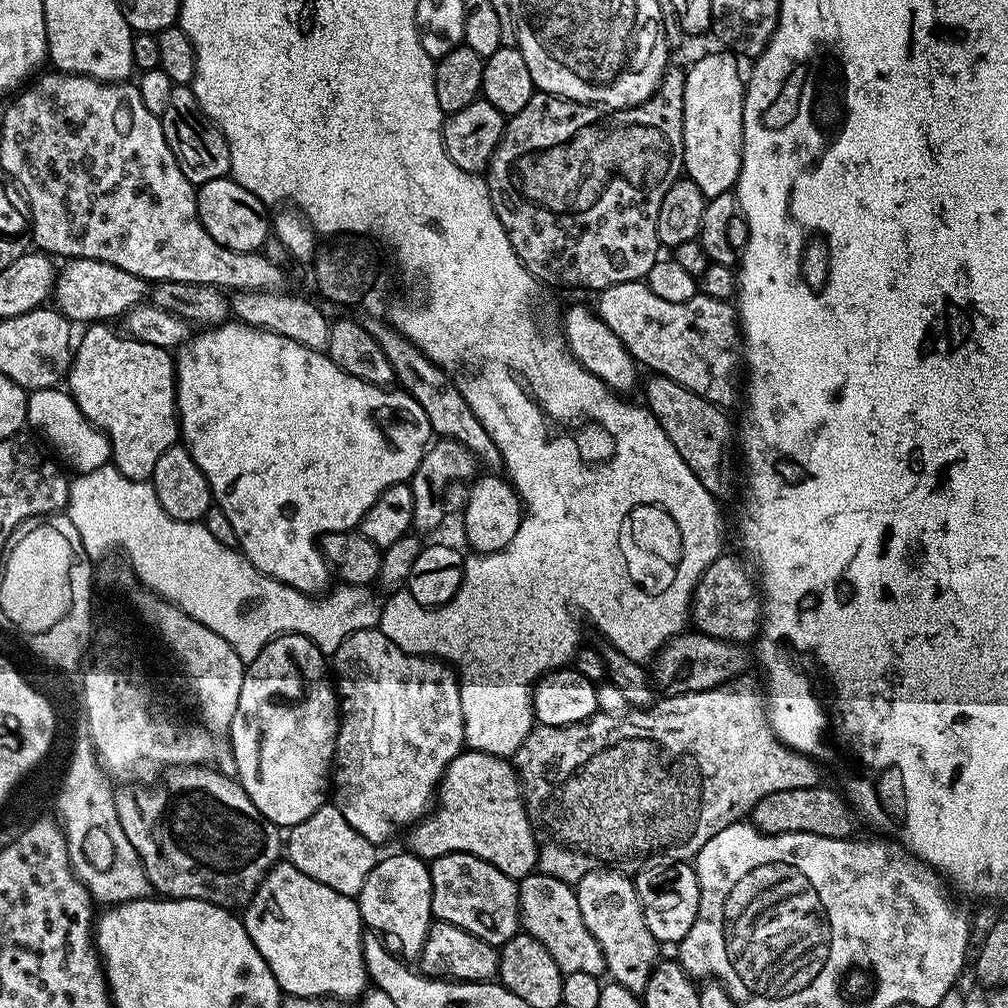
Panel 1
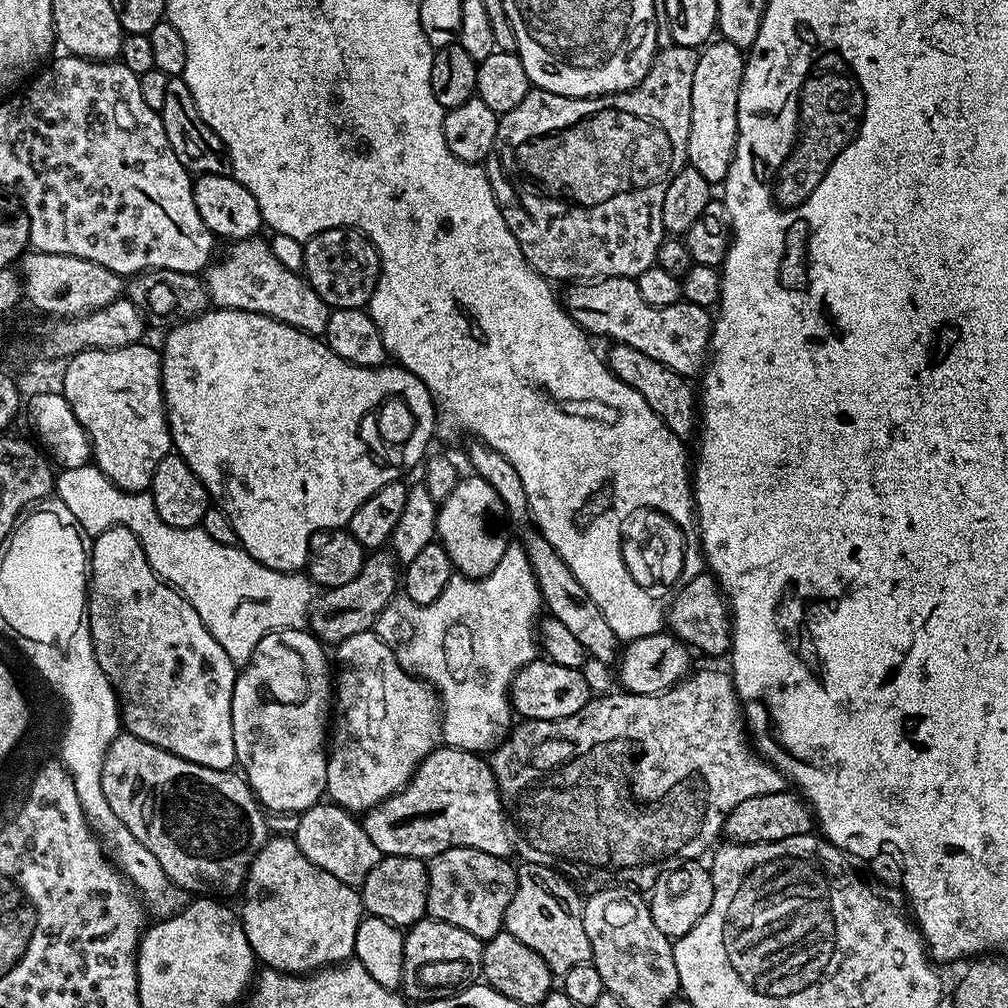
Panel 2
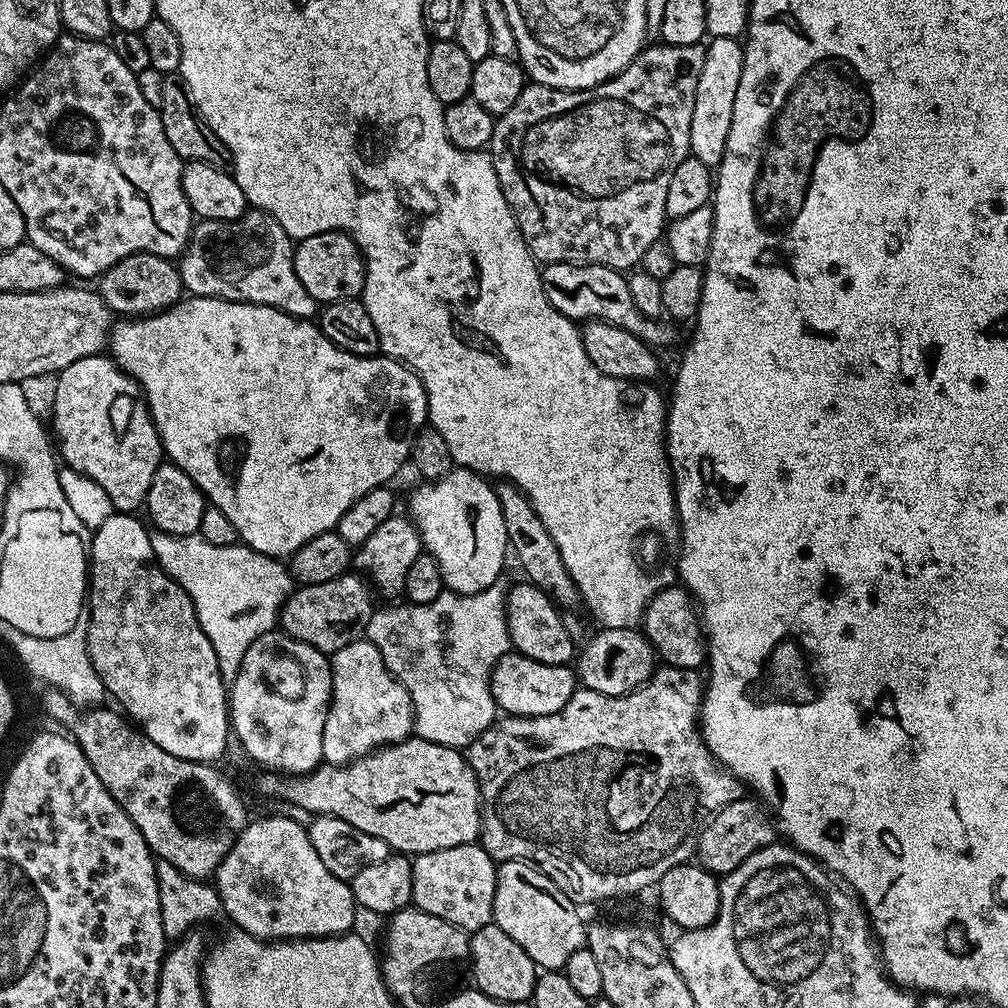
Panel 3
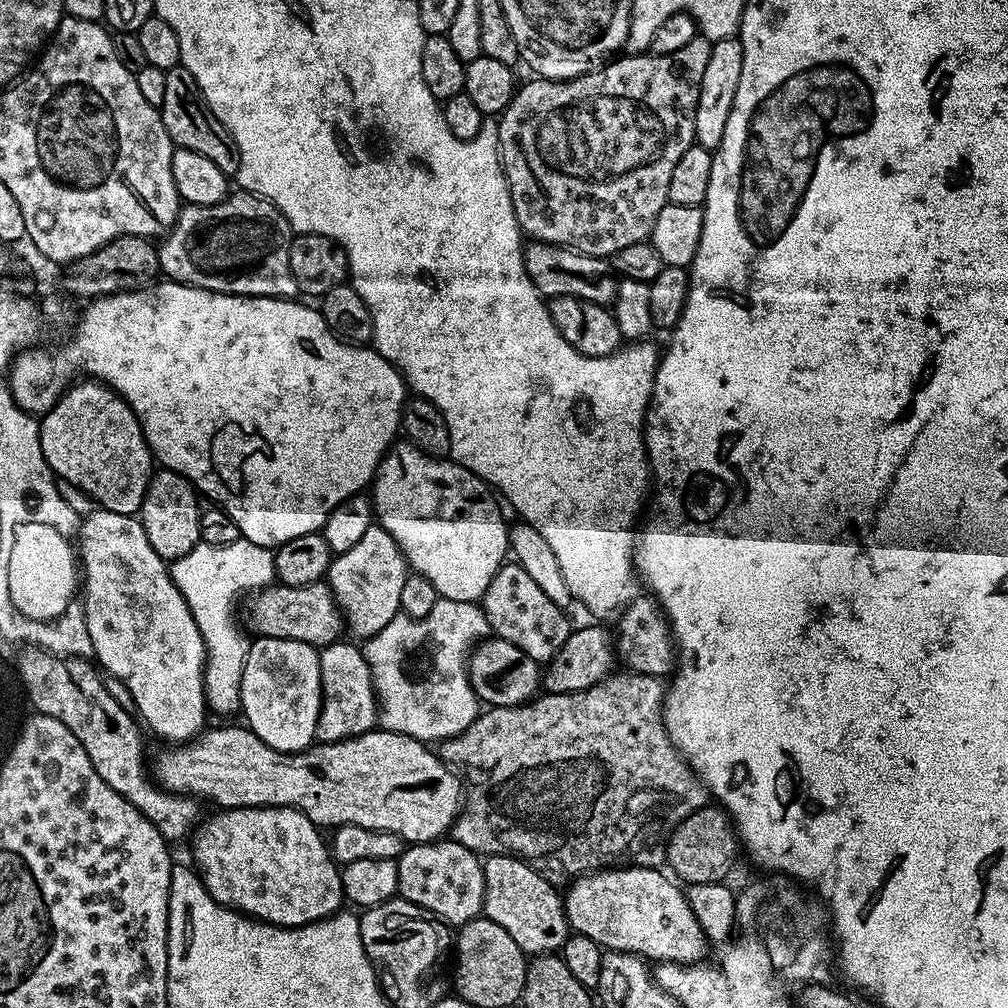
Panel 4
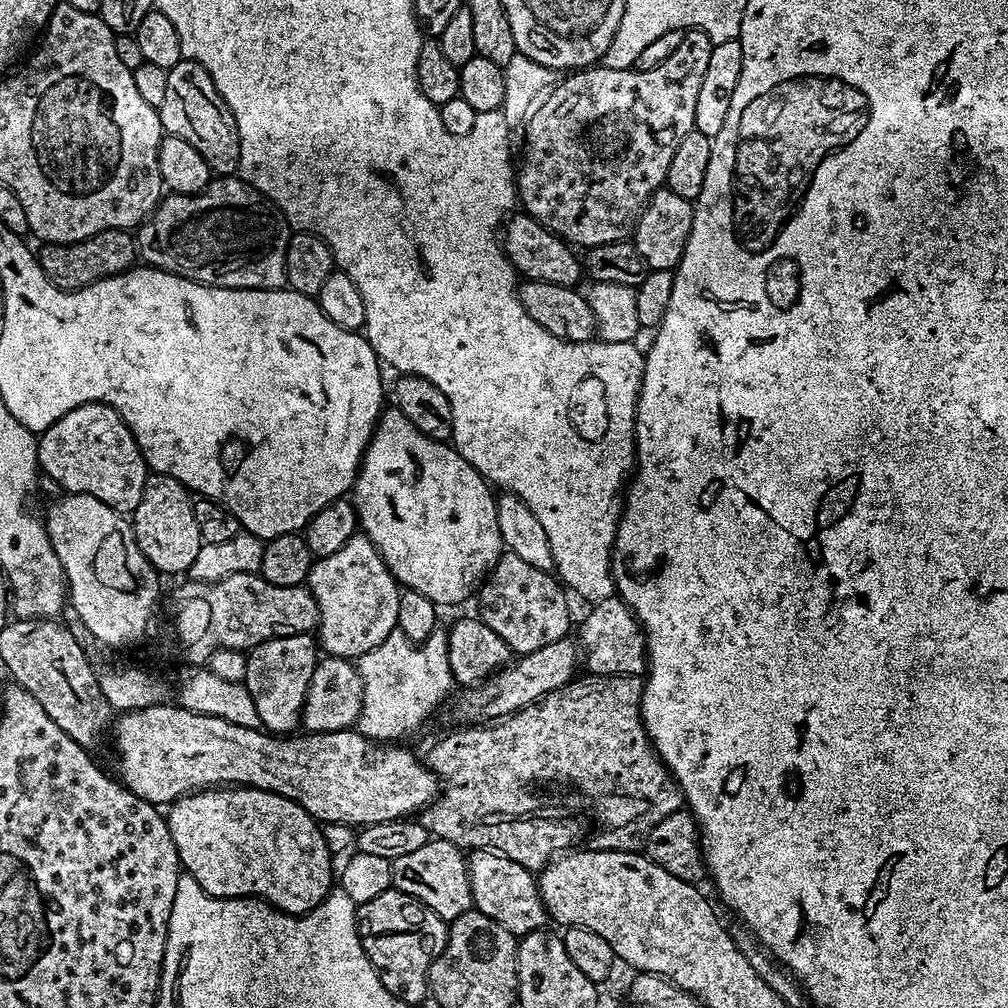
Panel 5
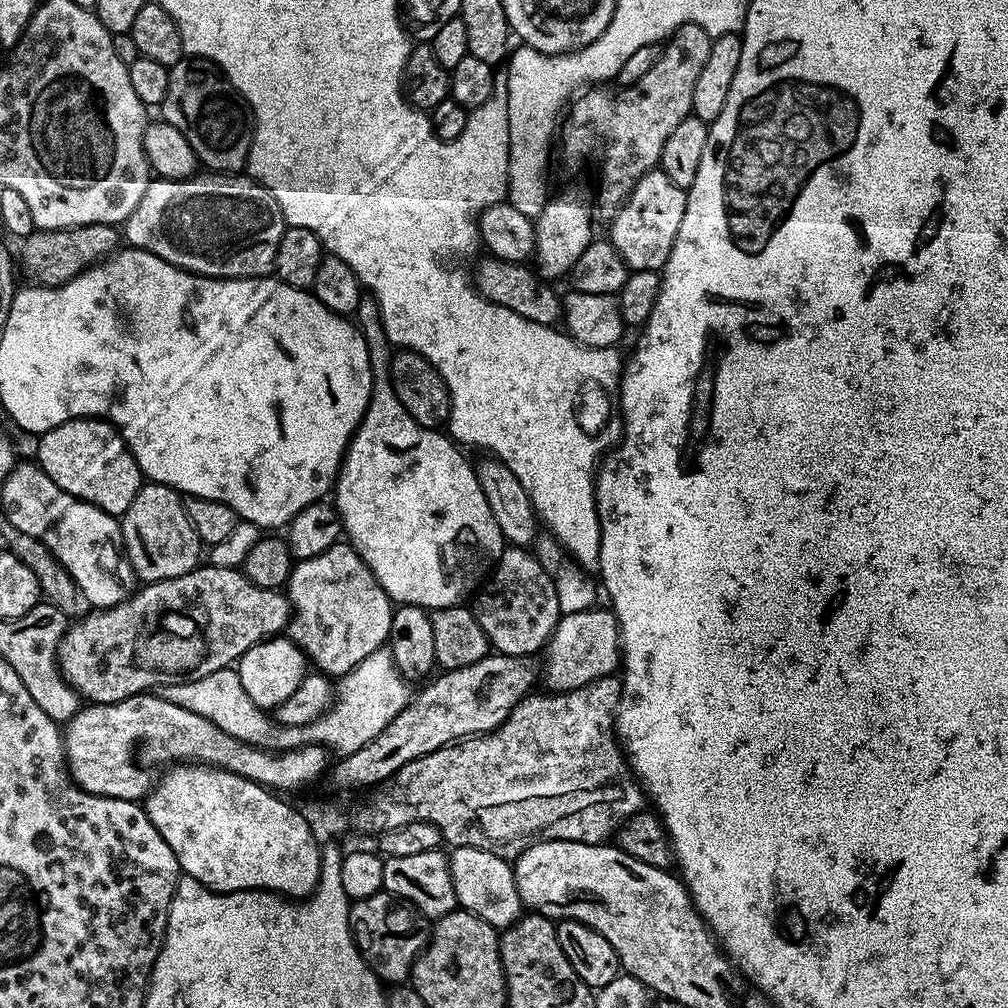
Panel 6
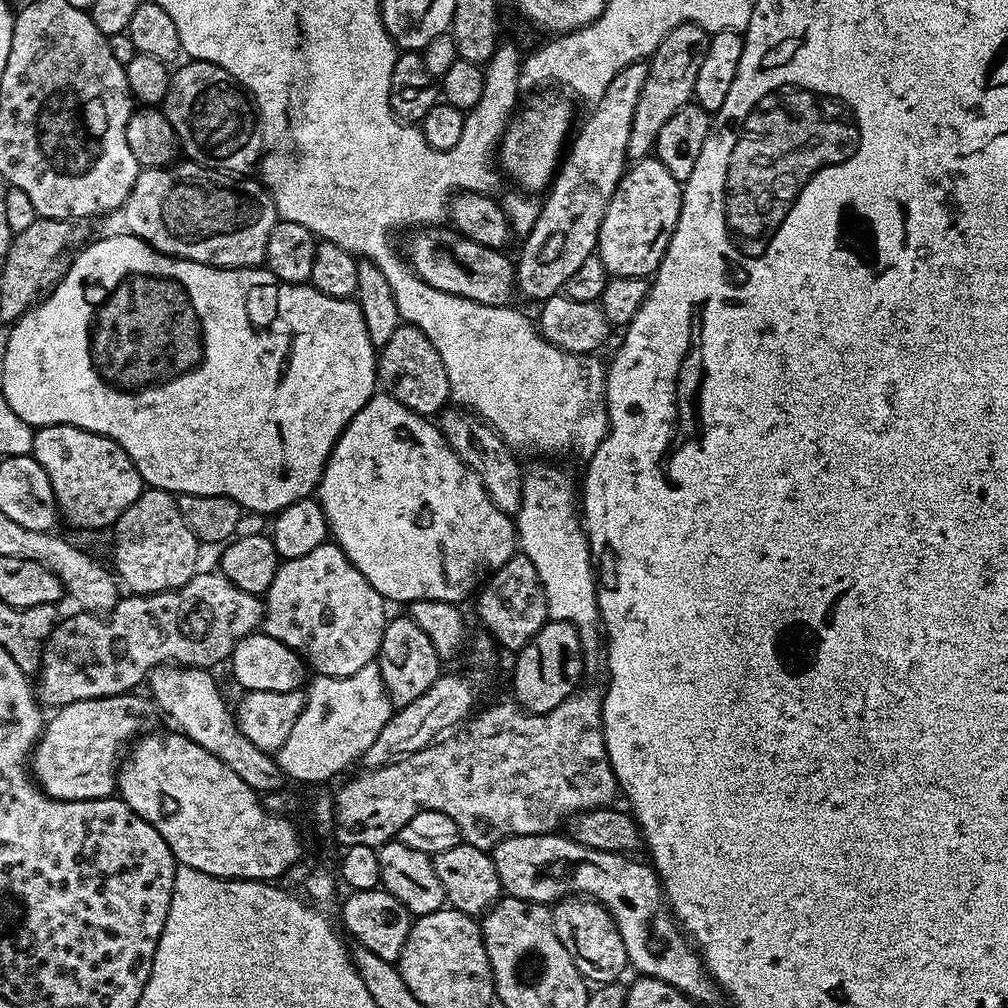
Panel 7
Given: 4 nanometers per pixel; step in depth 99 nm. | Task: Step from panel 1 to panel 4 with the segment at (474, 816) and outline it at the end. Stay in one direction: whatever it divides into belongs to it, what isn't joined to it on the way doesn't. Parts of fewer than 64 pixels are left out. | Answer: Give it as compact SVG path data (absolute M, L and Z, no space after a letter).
M247 726L240 728L212 728L200 733L195 740L181 743L179 746L168 746L165 752L160 752L156 756L156 768L154 764L154 780L159 784L165 792L178 792L182 796L191 796L193 798L205 798L209 796L214 803L220 804L221 809L225 808L297 808L299 812L304 812L317 824L317 826L325 826L324 824L332 824L331 826L339 826L342 824L365 824L370 830L386 830L394 834L403 835L405 841L415 842L417 844L428 844L432 840L439 840L451 829L456 822L456 817L460 815L462 807L462 780L459 775L449 765L440 759L435 751L432 752L427 743L422 740L415 740L406 734L398 734L397 732L385 732L383 730L373 730L363 732L361 736L351 736L345 740L339 740L333 744L313 743L311 748L305 752L279 752L270 746L266 746L266 742L262 742L262 738L258 738L248 729Z

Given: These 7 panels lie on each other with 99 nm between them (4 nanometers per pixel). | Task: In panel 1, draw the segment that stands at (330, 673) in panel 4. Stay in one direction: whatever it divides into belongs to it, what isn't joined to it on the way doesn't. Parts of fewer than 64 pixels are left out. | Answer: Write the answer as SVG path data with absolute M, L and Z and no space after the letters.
M379 627L358 630L338 646L338 650L331 657L330 668L334 673L334 687L338 697L338 727L336 729L336 754L334 757L334 771L330 777L330 788L336 797L334 803L337 810L366 838L370 843L383 846L399 828L407 829L417 823L433 807L434 797L437 795L441 778L450 762L458 753L465 751L464 719L462 718L462 698L460 697L460 681L453 669L442 660L430 656L409 656L407 652L398 650L386 634L380 632Z

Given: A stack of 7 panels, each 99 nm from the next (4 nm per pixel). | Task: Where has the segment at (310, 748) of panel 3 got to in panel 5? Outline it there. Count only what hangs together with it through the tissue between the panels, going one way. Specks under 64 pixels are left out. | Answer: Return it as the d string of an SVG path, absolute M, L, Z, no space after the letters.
M308 634L273 636L247 653L246 674L242 683L258 710L261 725L269 733L292 734L297 731L302 720L306 690L310 686L317 659L317 641Z

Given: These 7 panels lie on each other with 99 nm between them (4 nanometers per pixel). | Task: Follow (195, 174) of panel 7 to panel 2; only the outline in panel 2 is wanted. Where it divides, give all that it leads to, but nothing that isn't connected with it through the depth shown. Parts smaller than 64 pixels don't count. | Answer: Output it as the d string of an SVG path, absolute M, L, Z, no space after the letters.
M254 235L248 240L231 241L224 257L213 259L208 265L202 279L208 287L209 301L218 308L262 314L317 338L323 337L330 311L328 304L314 294L299 271L291 272L276 257L275 250L260 239Z

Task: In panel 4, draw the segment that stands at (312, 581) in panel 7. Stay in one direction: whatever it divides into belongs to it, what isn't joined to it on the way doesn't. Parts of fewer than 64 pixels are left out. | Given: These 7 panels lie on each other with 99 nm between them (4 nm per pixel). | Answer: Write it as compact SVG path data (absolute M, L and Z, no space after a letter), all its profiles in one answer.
M378 522L372 523L370 530L362 534L362 539L351 550L335 553L328 565L326 583L334 594L347 631L352 631L359 638L367 638L382 630L390 618L401 615L402 585L408 575L408 562L398 542L394 542L394 538Z

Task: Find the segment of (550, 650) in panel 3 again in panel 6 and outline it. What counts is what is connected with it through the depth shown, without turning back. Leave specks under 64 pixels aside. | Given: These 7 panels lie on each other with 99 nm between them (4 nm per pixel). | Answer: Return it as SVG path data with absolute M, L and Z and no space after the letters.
M505 547L479 592L472 609L489 645L499 655L532 656L547 645L562 613L556 582L531 551L523 547Z

